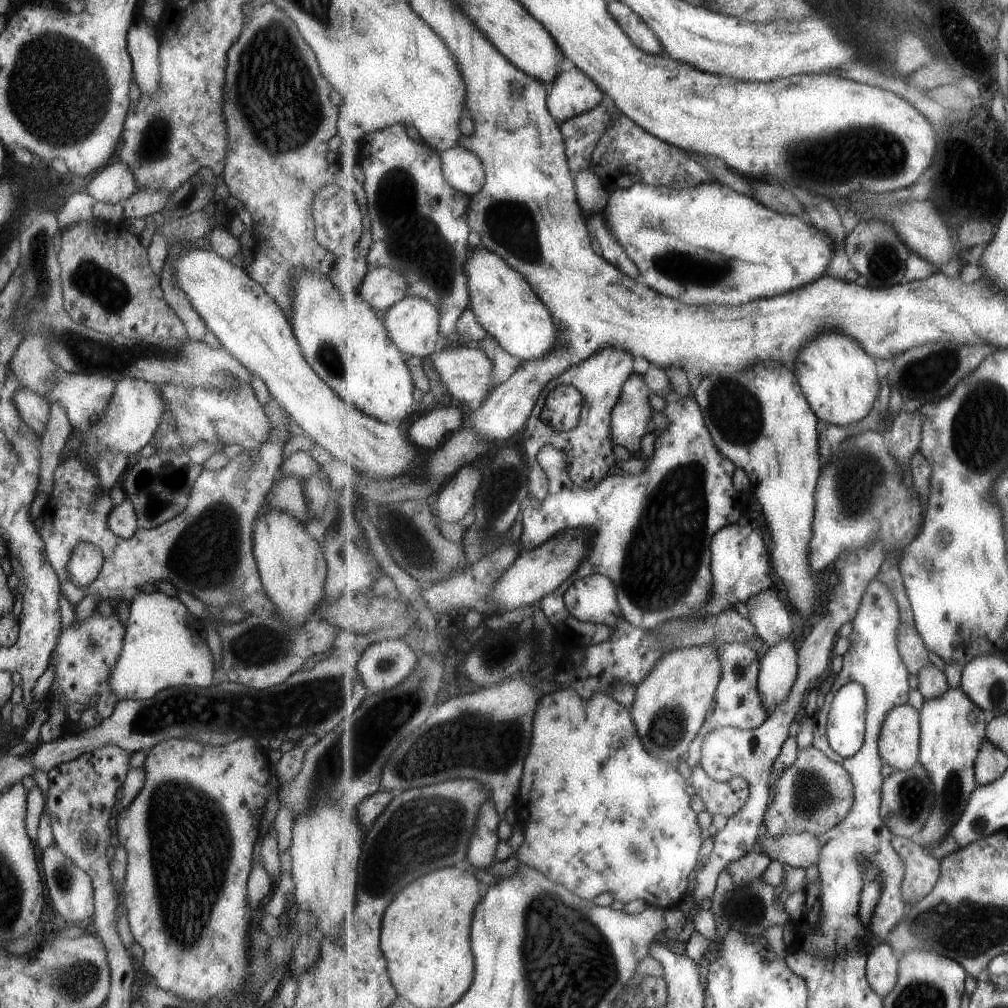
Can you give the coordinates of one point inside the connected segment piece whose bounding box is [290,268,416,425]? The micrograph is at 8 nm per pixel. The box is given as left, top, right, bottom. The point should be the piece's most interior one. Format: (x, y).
(345, 340)

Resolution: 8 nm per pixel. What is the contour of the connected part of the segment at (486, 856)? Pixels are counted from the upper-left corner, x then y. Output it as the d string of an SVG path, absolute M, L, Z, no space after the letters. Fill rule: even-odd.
M493 797L492 800L488 800L480 808L476 834L474 834L470 845L468 859L473 864L473 867L478 868L478 870L488 871L496 863L500 862L496 857L498 845L502 841L498 837L500 824L502 824L502 816L500 816L496 799Z

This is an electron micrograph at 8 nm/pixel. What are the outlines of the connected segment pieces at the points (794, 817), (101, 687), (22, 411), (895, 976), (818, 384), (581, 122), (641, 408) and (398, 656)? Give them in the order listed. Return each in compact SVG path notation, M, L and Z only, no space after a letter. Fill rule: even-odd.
M807 748L798 762L788 768L776 786L778 794L769 804L765 825L772 836L811 832L822 836L841 825L850 816L856 804L856 784L852 773L840 762L835 762L823 750Z
M94 611L85 622L74 621L72 626L62 627L49 666L54 668L53 684L60 691L60 704L64 710L68 710L68 704L94 702L92 708L96 708L100 716L104 719L112 716L118 698L114 696L108 680L120 658L124 635L124 624L115 613L112 616L102 616Z
M26 387L14 392L14 406L18 410L18 416L39 437L45 433L50 417L50 404L47 397L40 396Z
M889 942L872 950L868 965L868 978L874 990L882 998L886 998L896 988L900 978L900 963L901 958Z
M828 330L810 342L800 352L795 370L816 414L829 426L836 424L834 430L870 416L882 390L878 361L858 340L840 330Z
M606 97L598 108L562 124L568 160L575 176L582 170L592 169L592 158L598 140L622 118L623 113L612 98Z
M637 370L628 379L620 402L612 413L612 436L615 444L626 447L630 453L634 452L642 458L645 458L642 439L654 430L651 394L655 393L650 384L640 370Z
M404 640L374 642L359 652L358 670L370 695L388 692L412 676L418 666L418 654Z

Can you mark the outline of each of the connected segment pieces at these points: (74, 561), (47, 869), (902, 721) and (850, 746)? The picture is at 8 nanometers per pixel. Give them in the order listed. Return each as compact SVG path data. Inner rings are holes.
M80 542L74 548L74 552L66 564L66 570L68 570L70 581L76 587L86 588L103 572L103 566L104 556L102 556L100 548L90 542Z
M55 842L42 850L42 870L44 870L44 884L48 888L48 896L59 914L72 924L93 918L95 911L95 890L92 879L82 868L76 866L56 846Z
M903 704L886 718L880 735L884 760L895 771L909 771L921 763L923 745L923 718L921 710Z
M857 682L844 686L830 712L830 738L834 750L844 758L856 756L866 740L866 686Z

